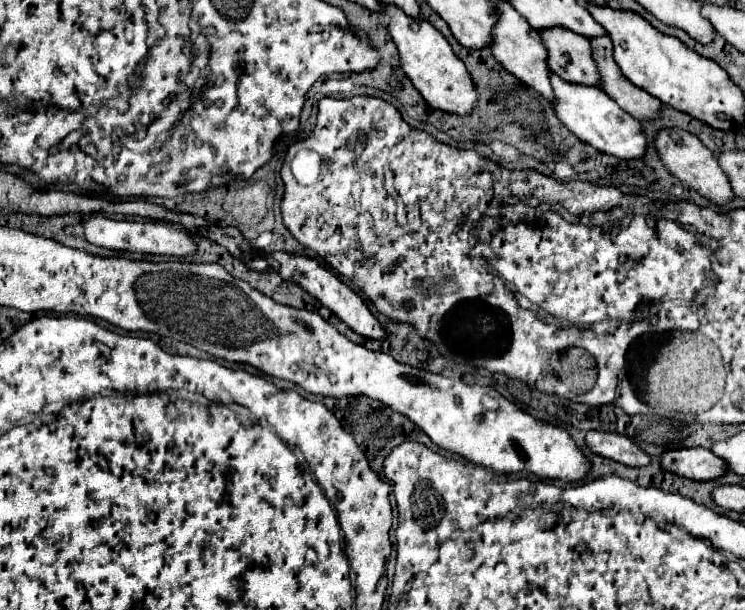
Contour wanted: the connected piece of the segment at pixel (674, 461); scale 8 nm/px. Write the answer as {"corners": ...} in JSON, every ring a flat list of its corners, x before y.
{"corners":[[701,447,665,451,659,463,663,471,699,481,717,479,719,475,725,473,723,461,719,461,719,457,715,457,709,449,701,449]]}

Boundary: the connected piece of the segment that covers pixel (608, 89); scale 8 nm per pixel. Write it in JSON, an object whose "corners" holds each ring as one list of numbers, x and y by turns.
{"corners":[[607,35,603,37,589,37,593,61,597,65,597,71,601,75,601,89,617,101,617,105,627,111,635,119,653,119,657,111,661,109,661,101,649,95,645,89,633,85,623,77,619,65,615,65,613,53,611,53,611,41]]}

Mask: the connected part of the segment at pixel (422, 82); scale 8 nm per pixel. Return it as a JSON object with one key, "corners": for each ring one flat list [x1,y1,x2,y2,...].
{"corners":[[383,7,379,15,387,17,387,31,397,45,399,51,399,63,403,73,411,79,413,87,423,95,423,99,441,111,449,113,469,113,475,105,475,89,471,85,471,77,463,65,463,61,453,53,447,39,425,19,421,17,409,17,399,7]]}

